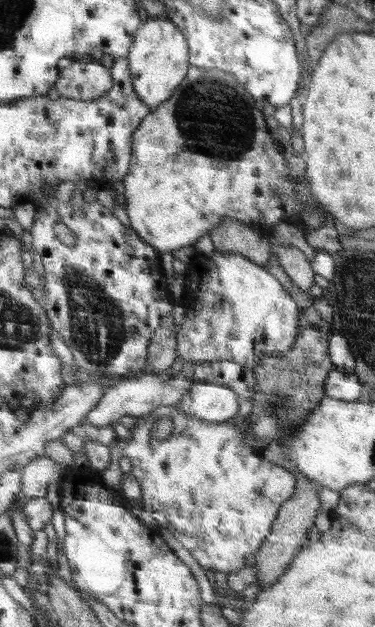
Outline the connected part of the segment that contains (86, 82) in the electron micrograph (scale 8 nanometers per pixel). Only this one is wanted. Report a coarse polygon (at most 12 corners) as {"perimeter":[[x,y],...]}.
{"perimeter":[[68,61],[56,79],[60,97],[87,101],[112,89],[99,62]]}

